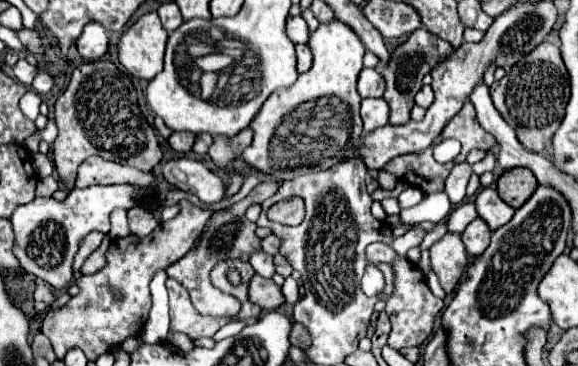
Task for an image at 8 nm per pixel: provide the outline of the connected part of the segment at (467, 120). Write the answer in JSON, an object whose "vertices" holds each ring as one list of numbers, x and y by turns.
{"vertices":[[467,101,463,105,463,109,445,125,445,129,441,131,439,135,439,141,441,139,447,139,447,137,453,137,461,143,461,153,457,155,457,163,459,161,465,161,467,153,471,149,493,149,497,145,497,141,493,139,493,135,489,135,479,123,477,123,477,115,473,111,473,105]]}

